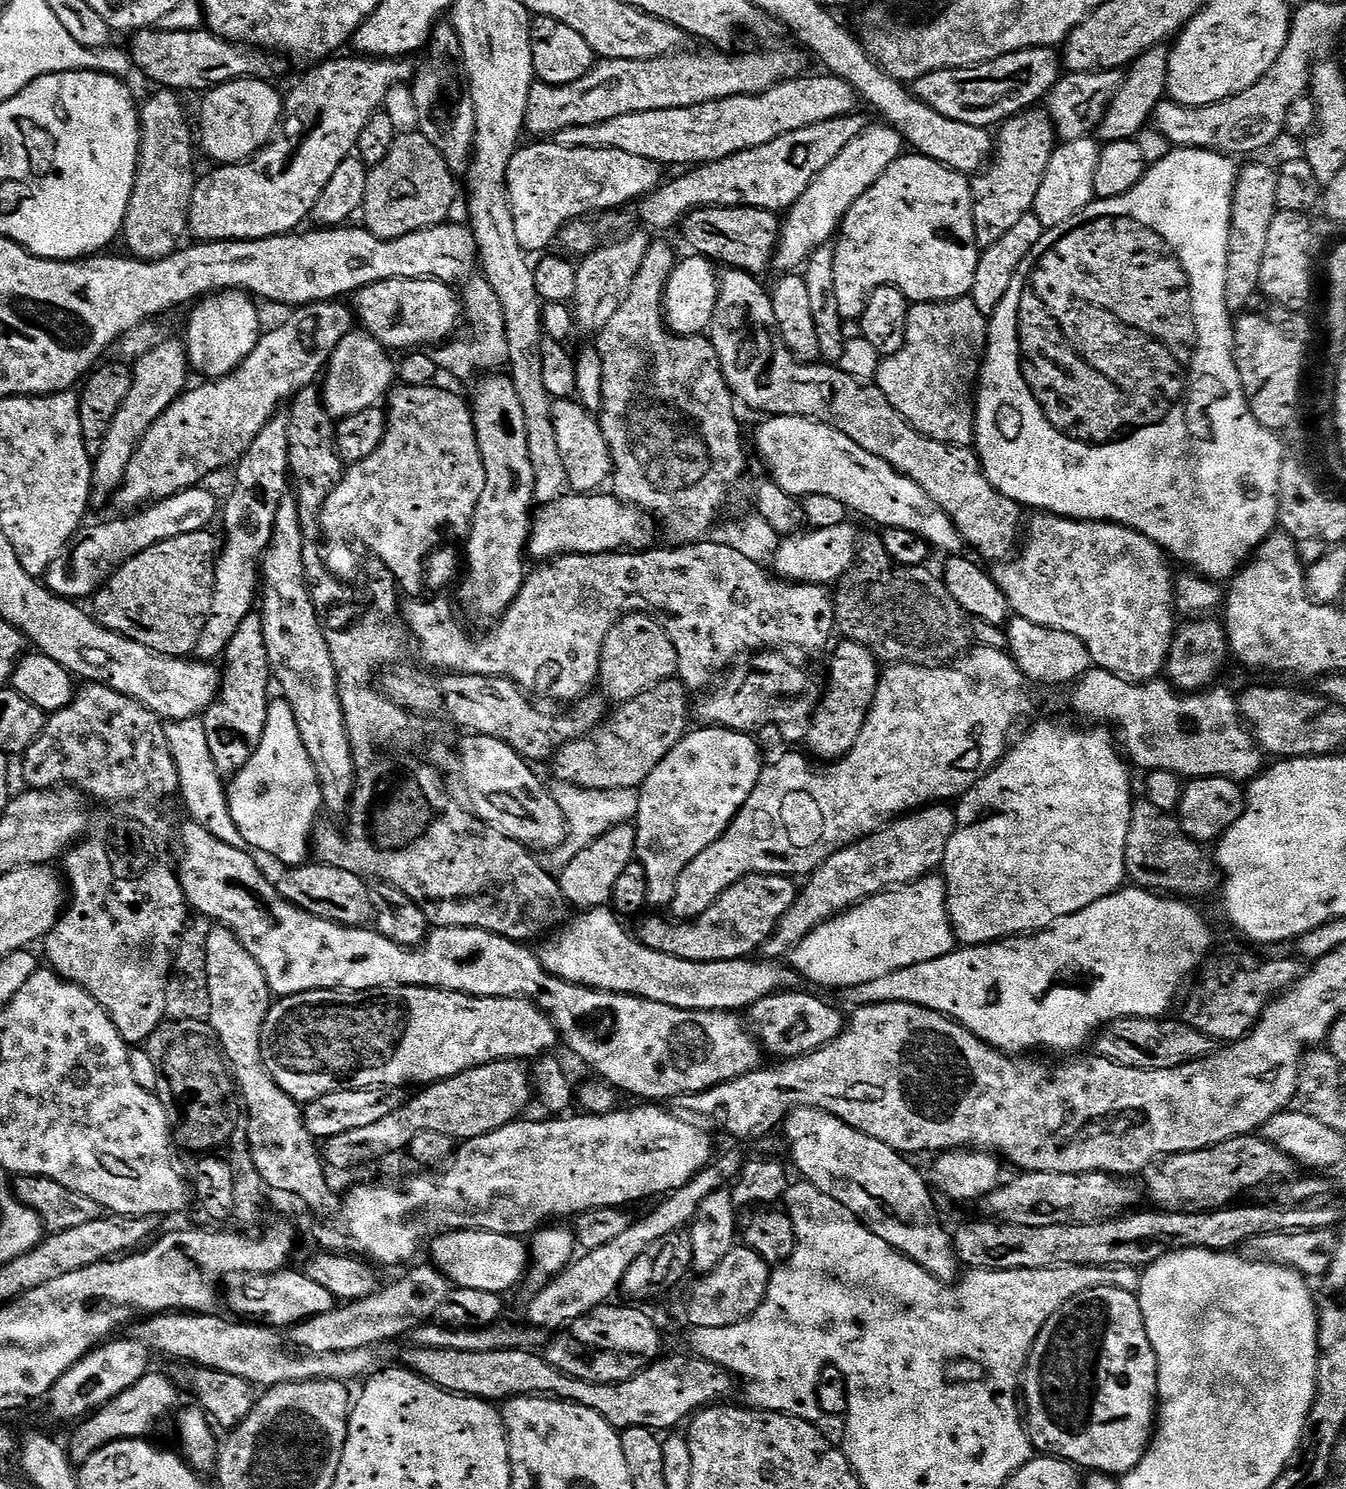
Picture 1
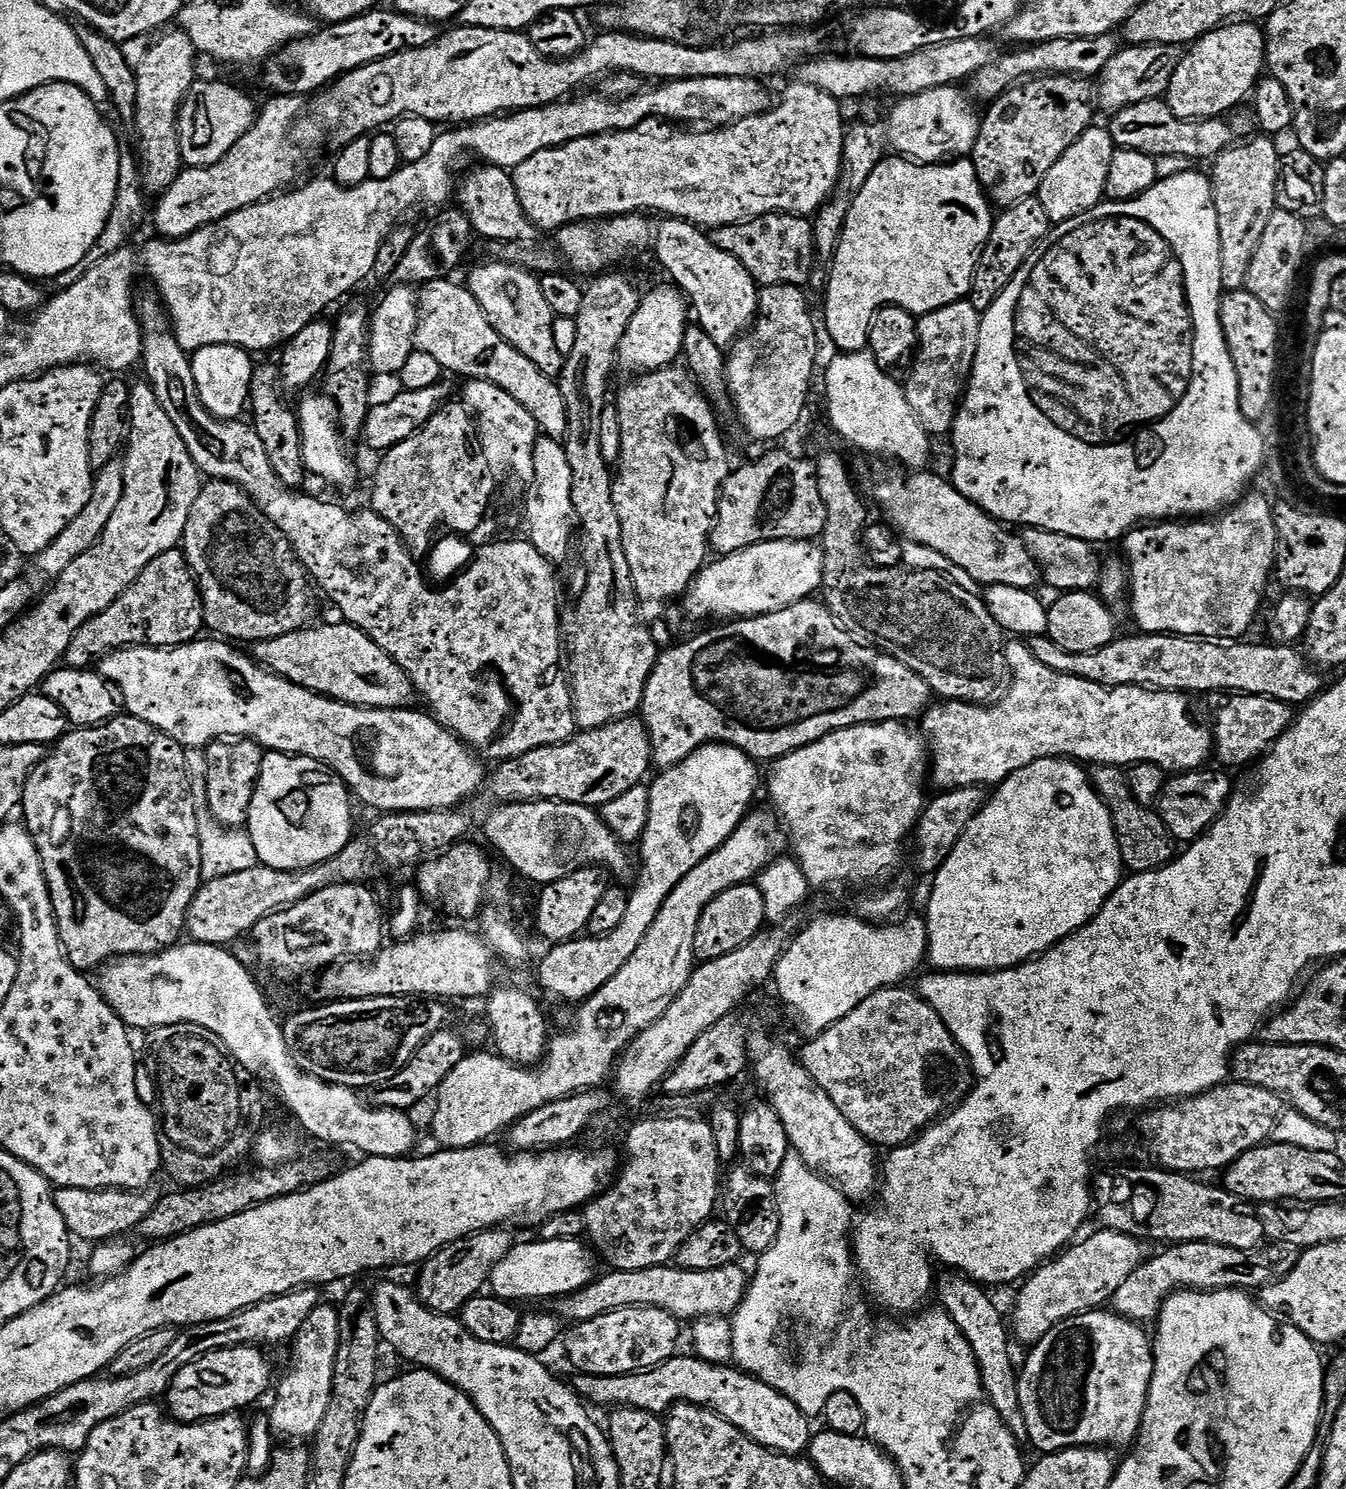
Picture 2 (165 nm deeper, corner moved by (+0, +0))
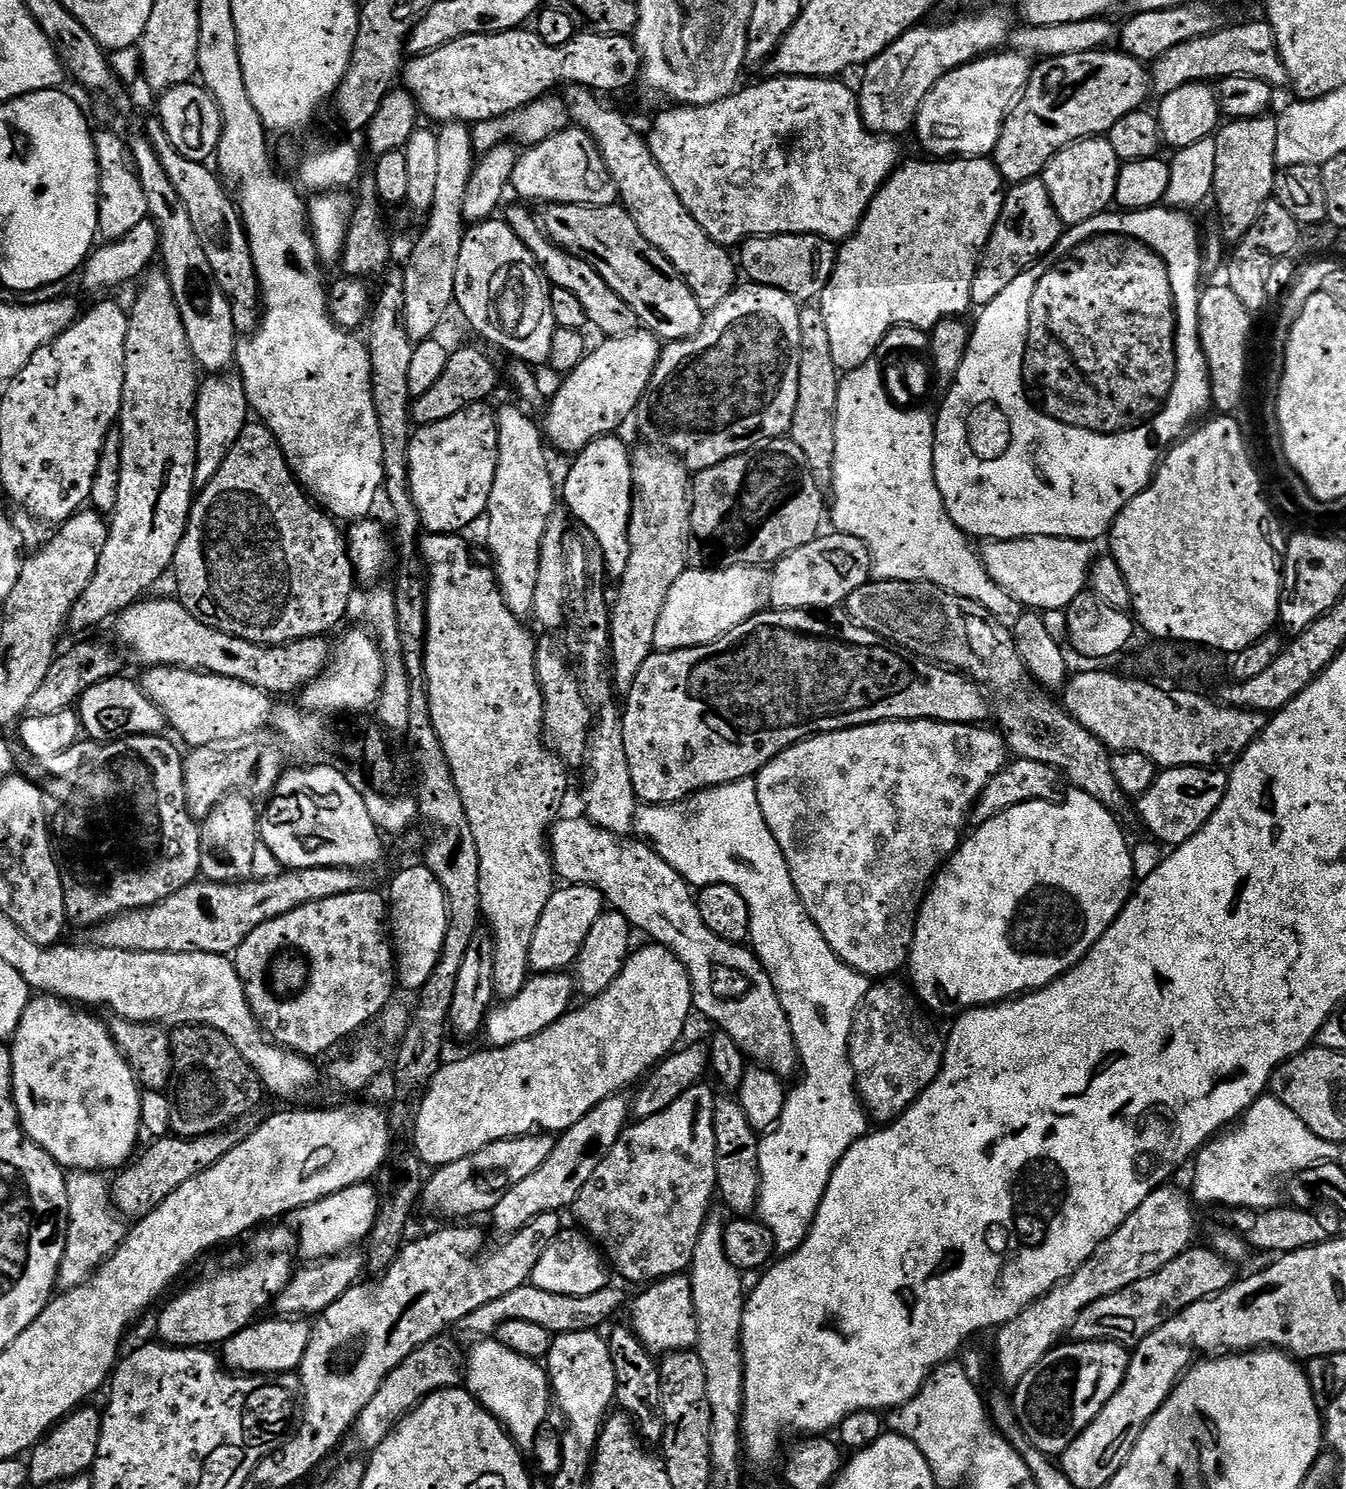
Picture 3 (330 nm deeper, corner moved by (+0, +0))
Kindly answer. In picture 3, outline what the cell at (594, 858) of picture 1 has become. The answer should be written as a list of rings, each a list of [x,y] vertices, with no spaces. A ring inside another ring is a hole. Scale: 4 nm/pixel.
[[[585,884],[560,887],[553,891],[550,902],[546,902],[546,910],[538,918],[538,930],[534,930],[534,942],[530,942],[528,967],[536,974],[571,969],[582,950],[582,942],[586,942],[586,934],[590,934],[590,926],[606,910],[604,895],[596,888]]]

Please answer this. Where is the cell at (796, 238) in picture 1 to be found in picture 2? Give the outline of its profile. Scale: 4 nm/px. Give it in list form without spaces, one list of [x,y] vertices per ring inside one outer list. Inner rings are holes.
[[[959,87],[935,88],[897,99],[886,119],[888,142],[893,153],[921,164],[934,164],[971,153],[980,133],[981,113]],[[964,96],[965,97],[964,97]],[[976,107],[976,108],[975,108]]]

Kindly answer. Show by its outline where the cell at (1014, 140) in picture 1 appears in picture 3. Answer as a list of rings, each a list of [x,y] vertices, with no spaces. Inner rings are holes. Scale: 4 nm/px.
[[[1101,50],[1086,54],[1066,54],[1039,61],[1032,69],[1026,91],[1004,120],[1004,129],[998,138],[994,153],[994,163],[1000,177],[1009,185],[1035,180],[1044,167],[1061,152],[1067,144],[1075,140],[1103,137],[1126,114],[1141,111],[1150,97],[1150,72],[1145,61],[1130,58],[1119,50]]]

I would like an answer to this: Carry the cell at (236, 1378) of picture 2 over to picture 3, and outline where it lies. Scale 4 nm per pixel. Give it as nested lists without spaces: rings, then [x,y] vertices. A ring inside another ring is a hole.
[[[300,1318],[271,1319],[253,1322],[234,1334],[234,1338],[224,1341],[222,1363],[225,1368],[236,1374],[258,1376],[277,1376],[280,1372],[292,1374],[299,1369],[306,1354],[306,1346],[312,1337],[312,1324]]]

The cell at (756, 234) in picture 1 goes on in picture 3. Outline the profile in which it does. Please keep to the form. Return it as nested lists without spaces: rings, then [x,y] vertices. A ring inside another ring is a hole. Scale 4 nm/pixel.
[[[814,234],[750,236],[739,245],[738,268],[751,283],[782,290],[798,302],[812,302],[824,293],[834,274],[837,251],[833,241]]]

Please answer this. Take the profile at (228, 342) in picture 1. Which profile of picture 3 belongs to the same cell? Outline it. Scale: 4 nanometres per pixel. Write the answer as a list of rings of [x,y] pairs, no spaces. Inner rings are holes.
[[[212,374],[207,379],[196,394],[196,482],[200,486],[218,474],[218,466],[226,462],[226,454],[230,454],[234,442],[238,442],[238,434],[250,422],[248,395],[239,375]]]

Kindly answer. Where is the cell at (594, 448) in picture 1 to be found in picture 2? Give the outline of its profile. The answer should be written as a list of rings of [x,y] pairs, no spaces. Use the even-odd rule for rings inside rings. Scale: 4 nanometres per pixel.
[[[455,279],[431,280],[423,285],[418,292],[418,326],[416,327],[415,351],[422,354],[431,354],[439,362],[445,373],[457,372],[463,378],[485,380],[502,390],[519,402],[536,420],[536,427],[545,436],[552,440],[563,441],[566,434],[566,402],[562,402],[562,390],[559,383],[553,377],[542,374],[526,354],[514,350],[494,326],[486,318],[482,306],[474,298],[474,294],[463,283],[455,284]]]

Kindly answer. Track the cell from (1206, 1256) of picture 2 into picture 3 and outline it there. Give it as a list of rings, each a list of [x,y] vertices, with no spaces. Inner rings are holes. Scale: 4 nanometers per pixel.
[[[1193,1246],[1183,1252],[1174,1262],[1162,1266],[1154,1274],[1126,1286],[1126,1290],[1118,1290],[1118,1294],[1110,1294],[1106,1298],[1098,1298],[1074,1322],[1070,1336],[1072,1340],[1086,1342],[1114,1342],[1125,1346],[1135,1346],[1146,1338],[1158,1326],[1162,1326],[1171,1316],[1177,1316],[1186,1306],[1211,1296],[1217,1296],[1222,1290],[1231,1286],[1234,1279],[1233,1265],[1211,1248]]]

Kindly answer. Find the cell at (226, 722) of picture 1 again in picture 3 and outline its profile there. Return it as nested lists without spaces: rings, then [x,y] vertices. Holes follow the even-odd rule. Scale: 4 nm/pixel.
[[[223,796],[200,824],[200,876],[216,884],[239,884],[251,877],[254,848],[261,843],[258,808],[247,796]]]

